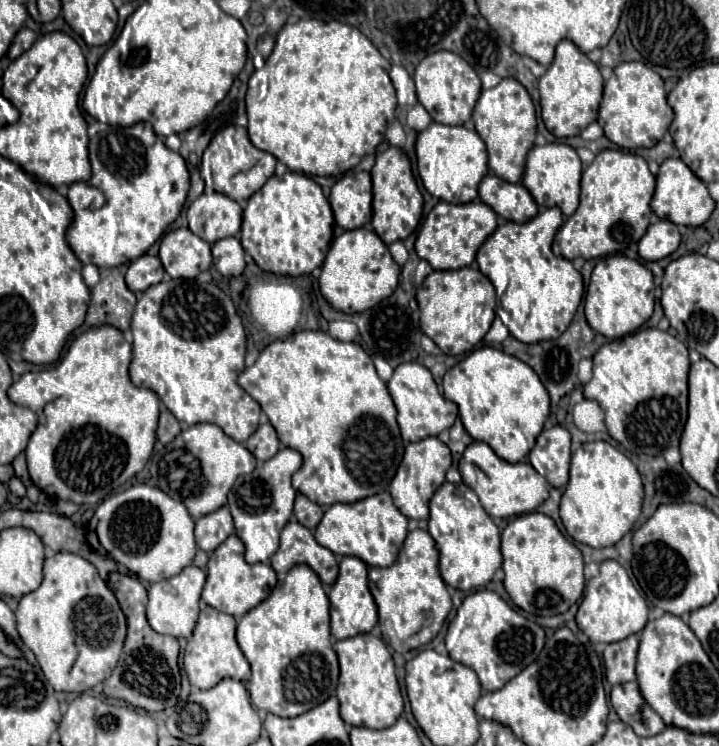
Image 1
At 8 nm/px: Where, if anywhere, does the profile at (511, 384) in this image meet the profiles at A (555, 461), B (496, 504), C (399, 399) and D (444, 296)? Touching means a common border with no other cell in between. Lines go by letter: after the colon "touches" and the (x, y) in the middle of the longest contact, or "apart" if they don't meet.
A: touches (535, 442)
B: touches (496, 453)
C: touches (449, 400)
D: touches (472, 349)

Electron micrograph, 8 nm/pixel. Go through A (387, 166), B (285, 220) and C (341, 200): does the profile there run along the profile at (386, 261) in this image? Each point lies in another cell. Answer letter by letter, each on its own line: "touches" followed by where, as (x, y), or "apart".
A: touches (378, 235)
B: touches (328, 251)
C: touches (355, 228)

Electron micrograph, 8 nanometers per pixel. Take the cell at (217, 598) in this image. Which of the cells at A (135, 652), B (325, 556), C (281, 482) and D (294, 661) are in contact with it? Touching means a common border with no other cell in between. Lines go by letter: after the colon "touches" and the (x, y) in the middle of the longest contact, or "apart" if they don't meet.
A: apart
B: touches (273, 568)
C: touches (244, 552)
D: touches (260, 601)

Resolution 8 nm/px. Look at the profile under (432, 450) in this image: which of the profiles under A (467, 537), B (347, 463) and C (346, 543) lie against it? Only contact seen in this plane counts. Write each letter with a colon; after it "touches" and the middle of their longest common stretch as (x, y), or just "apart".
A: touches (431, 498)
B: touches (397, 468)
C: touches (397, 506)

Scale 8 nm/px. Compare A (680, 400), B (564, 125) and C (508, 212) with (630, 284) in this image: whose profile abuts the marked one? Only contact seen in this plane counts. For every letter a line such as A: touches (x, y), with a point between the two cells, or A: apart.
A: touches (627, 334)
B: apart
C: apart

